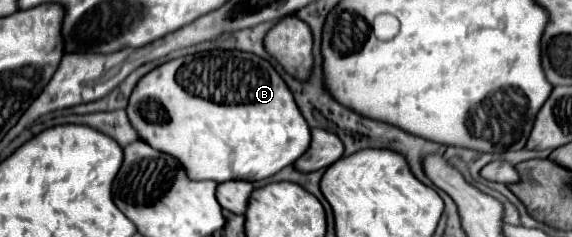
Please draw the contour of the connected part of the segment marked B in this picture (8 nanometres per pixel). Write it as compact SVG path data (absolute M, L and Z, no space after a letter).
M203 51L155 67L131 93L127 115L145 143L177 157L187 175L197 181L261 181L279 173L287 165L293 165L311 143L309 125L301 117L287 83L267 59L243 51Z

